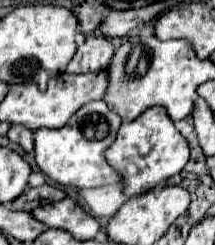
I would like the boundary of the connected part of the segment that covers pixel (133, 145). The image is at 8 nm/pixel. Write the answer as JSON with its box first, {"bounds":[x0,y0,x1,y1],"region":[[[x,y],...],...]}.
{"bounds":[105,109,189,197],"region":[[[147,109],[137,117],[137,121],[127,121],[121,125],[117,139],[105,151],[107,163],[119,173],[125,183],[125,195],[135,197],[155,189],[161,181],[177,175],[189,161],[189,147],[185,137],[175,129],[175,125],[165,117],[165,109]]]}

